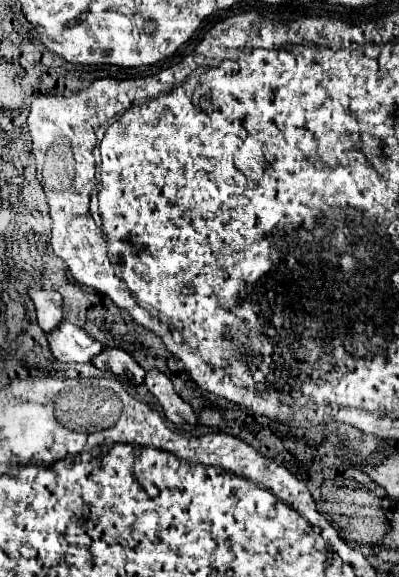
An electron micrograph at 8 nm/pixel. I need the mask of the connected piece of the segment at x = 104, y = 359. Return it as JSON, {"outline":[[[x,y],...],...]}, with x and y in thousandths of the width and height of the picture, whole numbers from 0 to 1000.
{"outline":[[[258,603],[228,627],[238,638],[313,655],[328,666],[358,666],[363,641],[303,603]]]}

